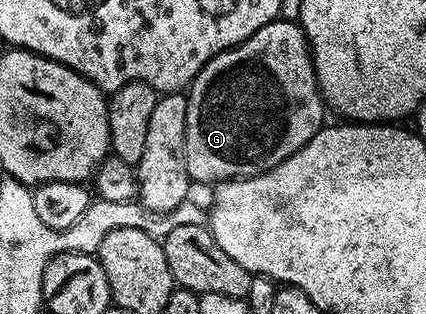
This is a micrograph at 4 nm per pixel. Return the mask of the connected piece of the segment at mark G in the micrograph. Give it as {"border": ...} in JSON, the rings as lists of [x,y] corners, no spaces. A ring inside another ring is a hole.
{"border":[[[277,19],[266,23],[266,27],[258,27],[250,39],[210,59],[210,63],[206,63],[192,80],[186,93],[184,158],[188,176],[193,182],[219,183],[236,181],[240,177],[257,177],[290,159],[290,155],[310,143],[325,124],[326,106],[320,95],[312,50],[308,47],[304,28],[295,20],[284,20]]]}

